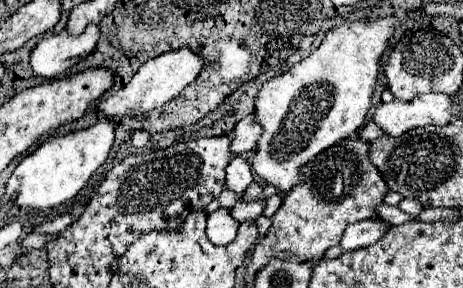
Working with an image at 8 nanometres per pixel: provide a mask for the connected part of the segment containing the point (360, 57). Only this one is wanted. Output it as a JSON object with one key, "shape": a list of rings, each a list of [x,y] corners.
{"shape":[[[390,16],[334,28],[312,56],[260,88],[254,116],[264,132],[256,142],[256,156],[250,166],[266,184],[278,188],[280,196],[286,196],[292,186],[304,182],[304,164],[366,124],[366,112],[378,78],[378,60],[390,44],[392,30],[402,22],[406,20]]]}

